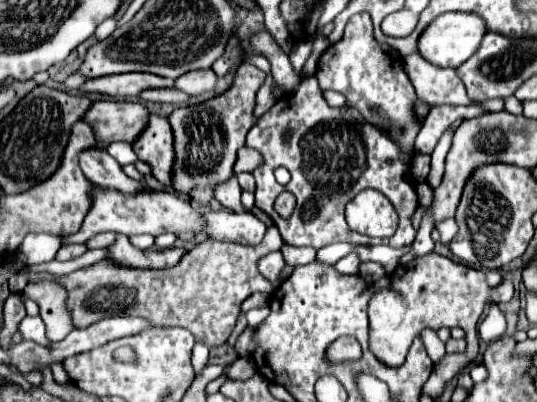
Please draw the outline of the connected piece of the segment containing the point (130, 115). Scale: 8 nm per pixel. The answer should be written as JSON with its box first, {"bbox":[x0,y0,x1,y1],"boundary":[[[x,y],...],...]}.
{"bbox":[84,100,150,144],"boundary":[[[100,100],[92,104],[84,122],[92,126],[96,138],[102,144],[112,144],[112,142],[134,144],[140,138],[140,134],[146,130],[148,118],[150,110],[142,102]]]}

